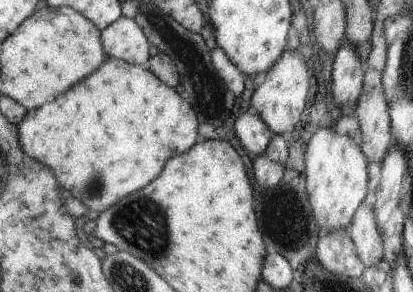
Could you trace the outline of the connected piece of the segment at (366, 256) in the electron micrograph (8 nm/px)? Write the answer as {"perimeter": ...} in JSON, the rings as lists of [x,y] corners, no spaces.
{"perimeter":[[[368,193],[360,202],[351,222],[345,227],[345,234],[352,240],[358,259],[367,269],[374,269],[383,257],[383,243],[375,222],[373,203],[375,193]]]}

